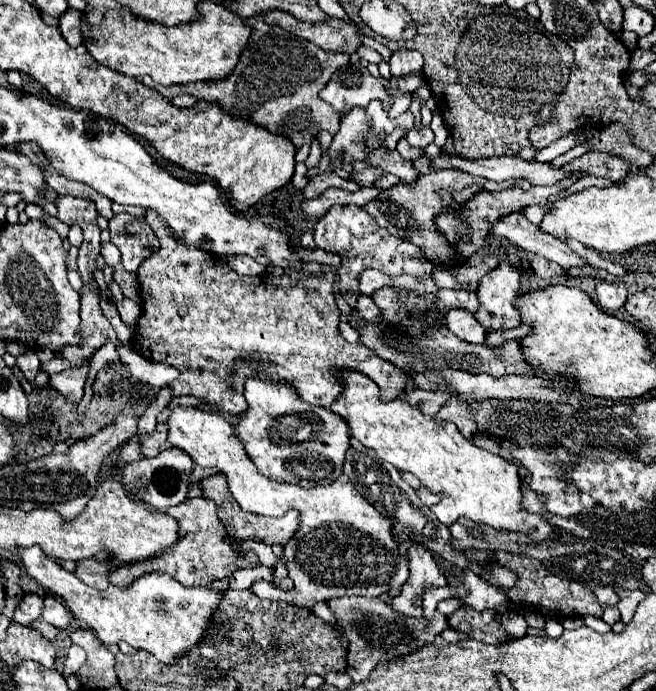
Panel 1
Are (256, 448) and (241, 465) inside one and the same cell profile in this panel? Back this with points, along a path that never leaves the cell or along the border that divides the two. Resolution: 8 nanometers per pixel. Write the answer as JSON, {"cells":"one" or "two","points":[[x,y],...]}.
{"cells":"two","points":[[233,423],[234,433],[242,442],[242,445],[244,445],[244,451],[246,451],[256,469],[264,477],[280,483],[297,485]]}

